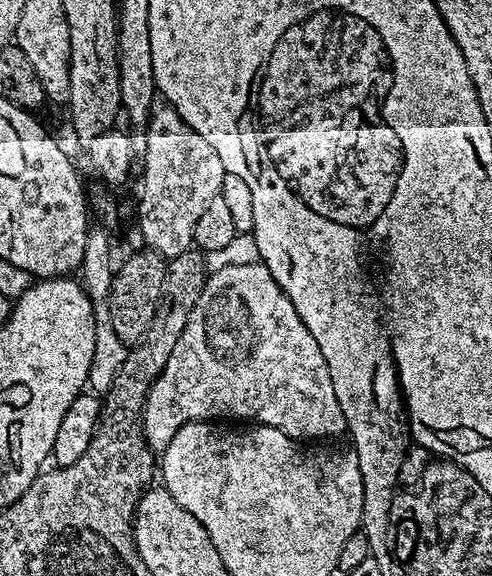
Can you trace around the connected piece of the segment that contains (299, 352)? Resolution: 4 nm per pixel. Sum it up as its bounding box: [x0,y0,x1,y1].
[142,261,346,452]

